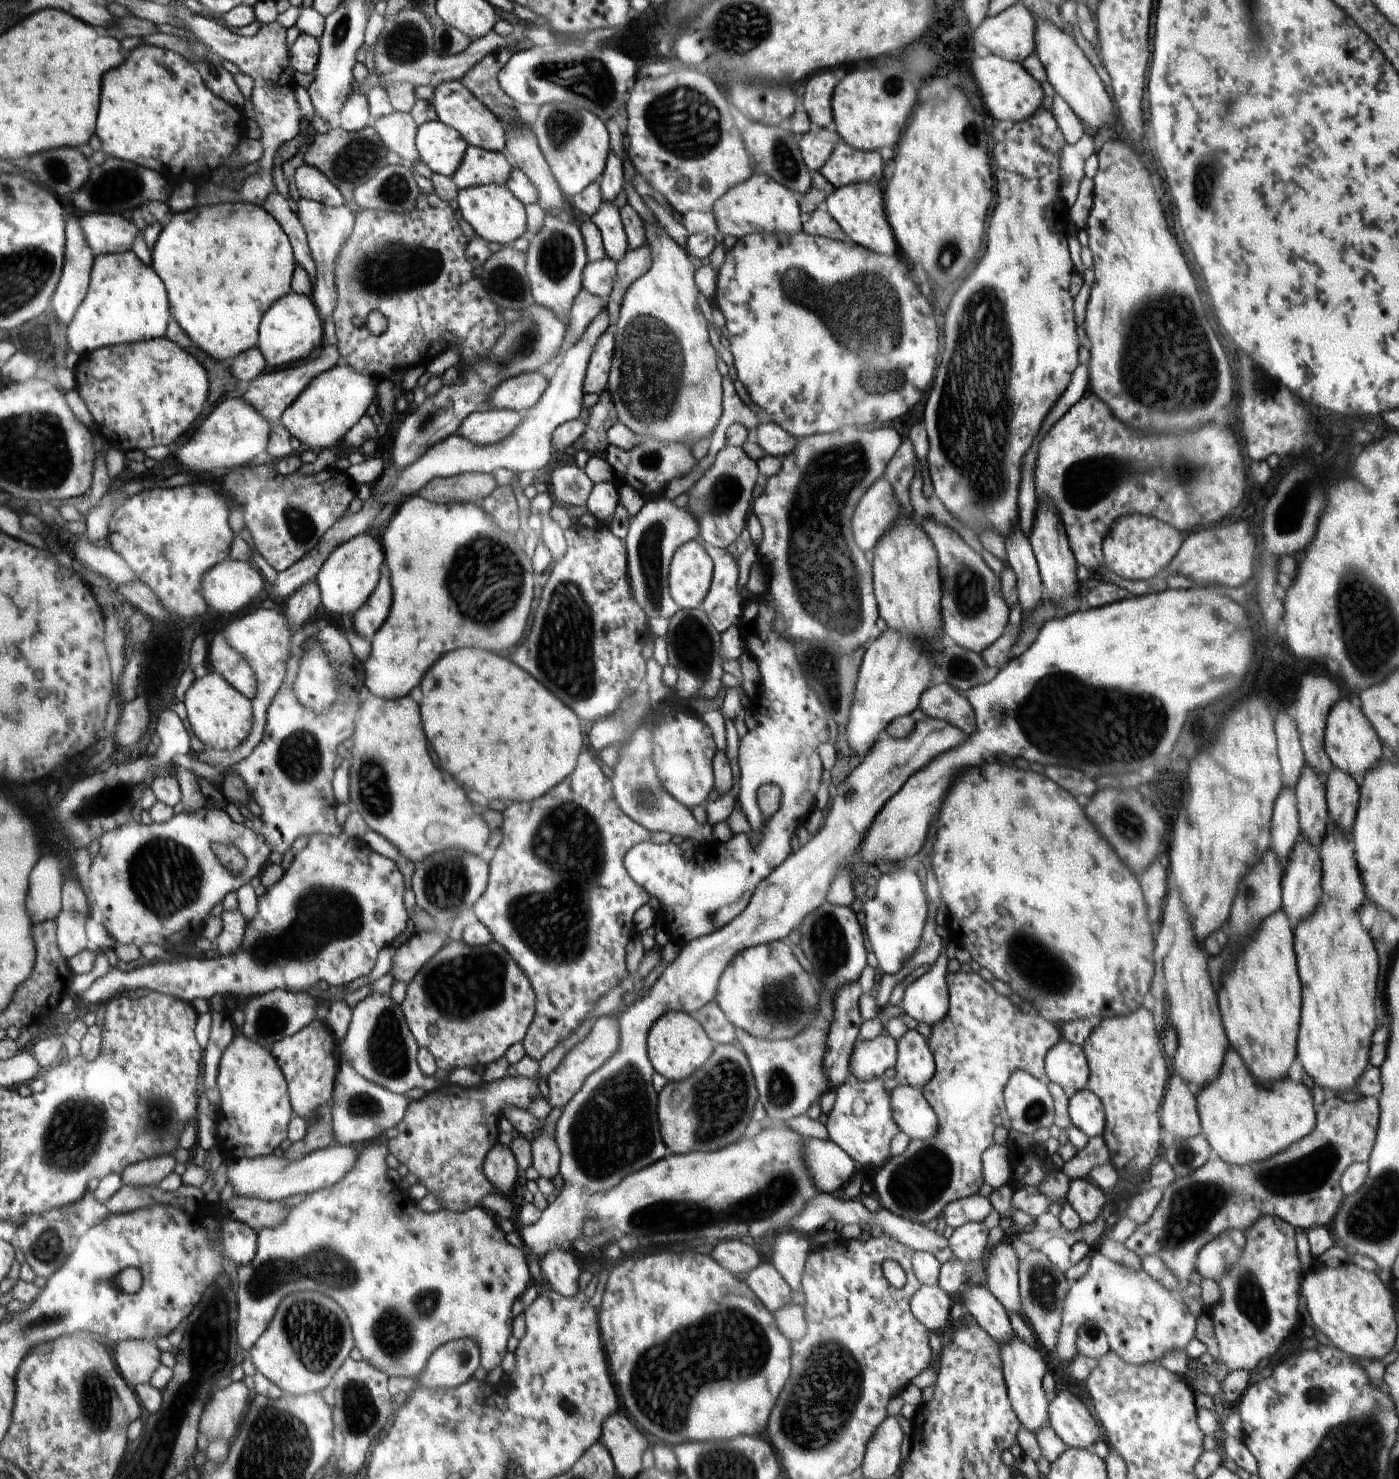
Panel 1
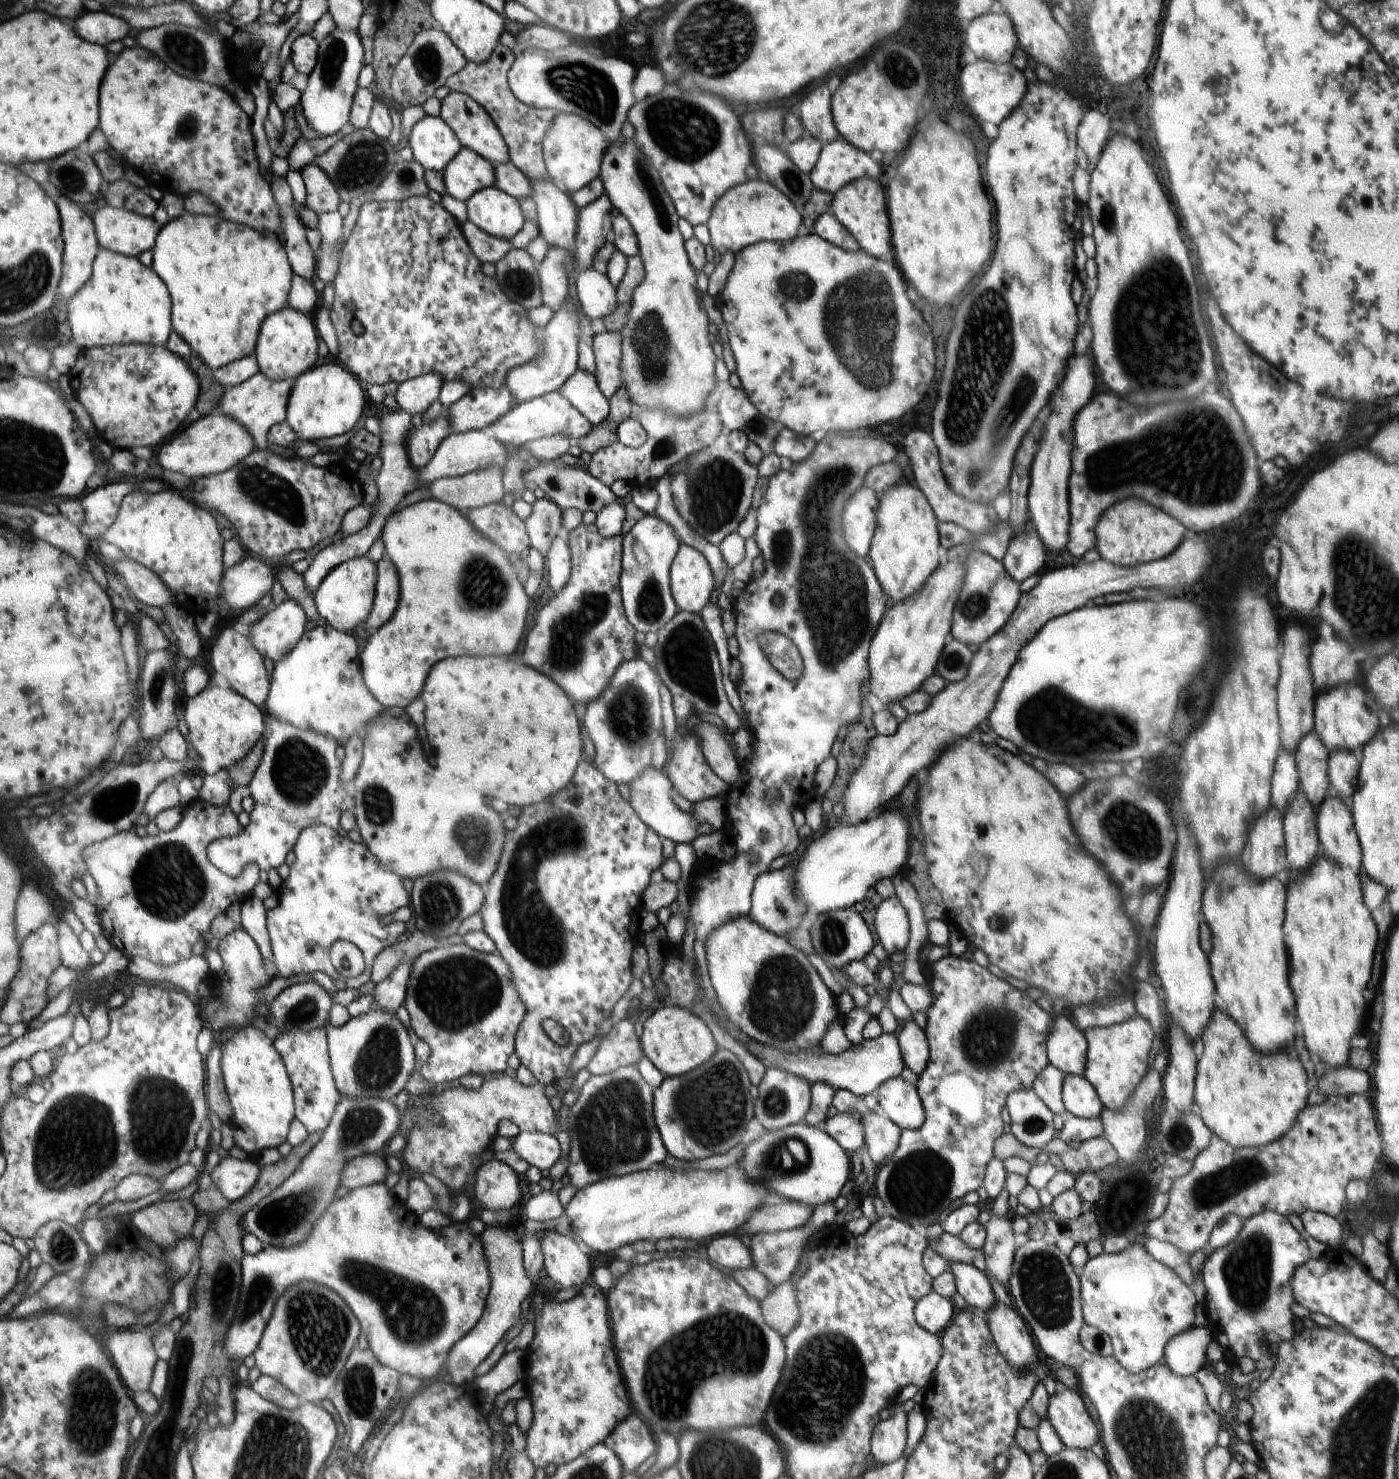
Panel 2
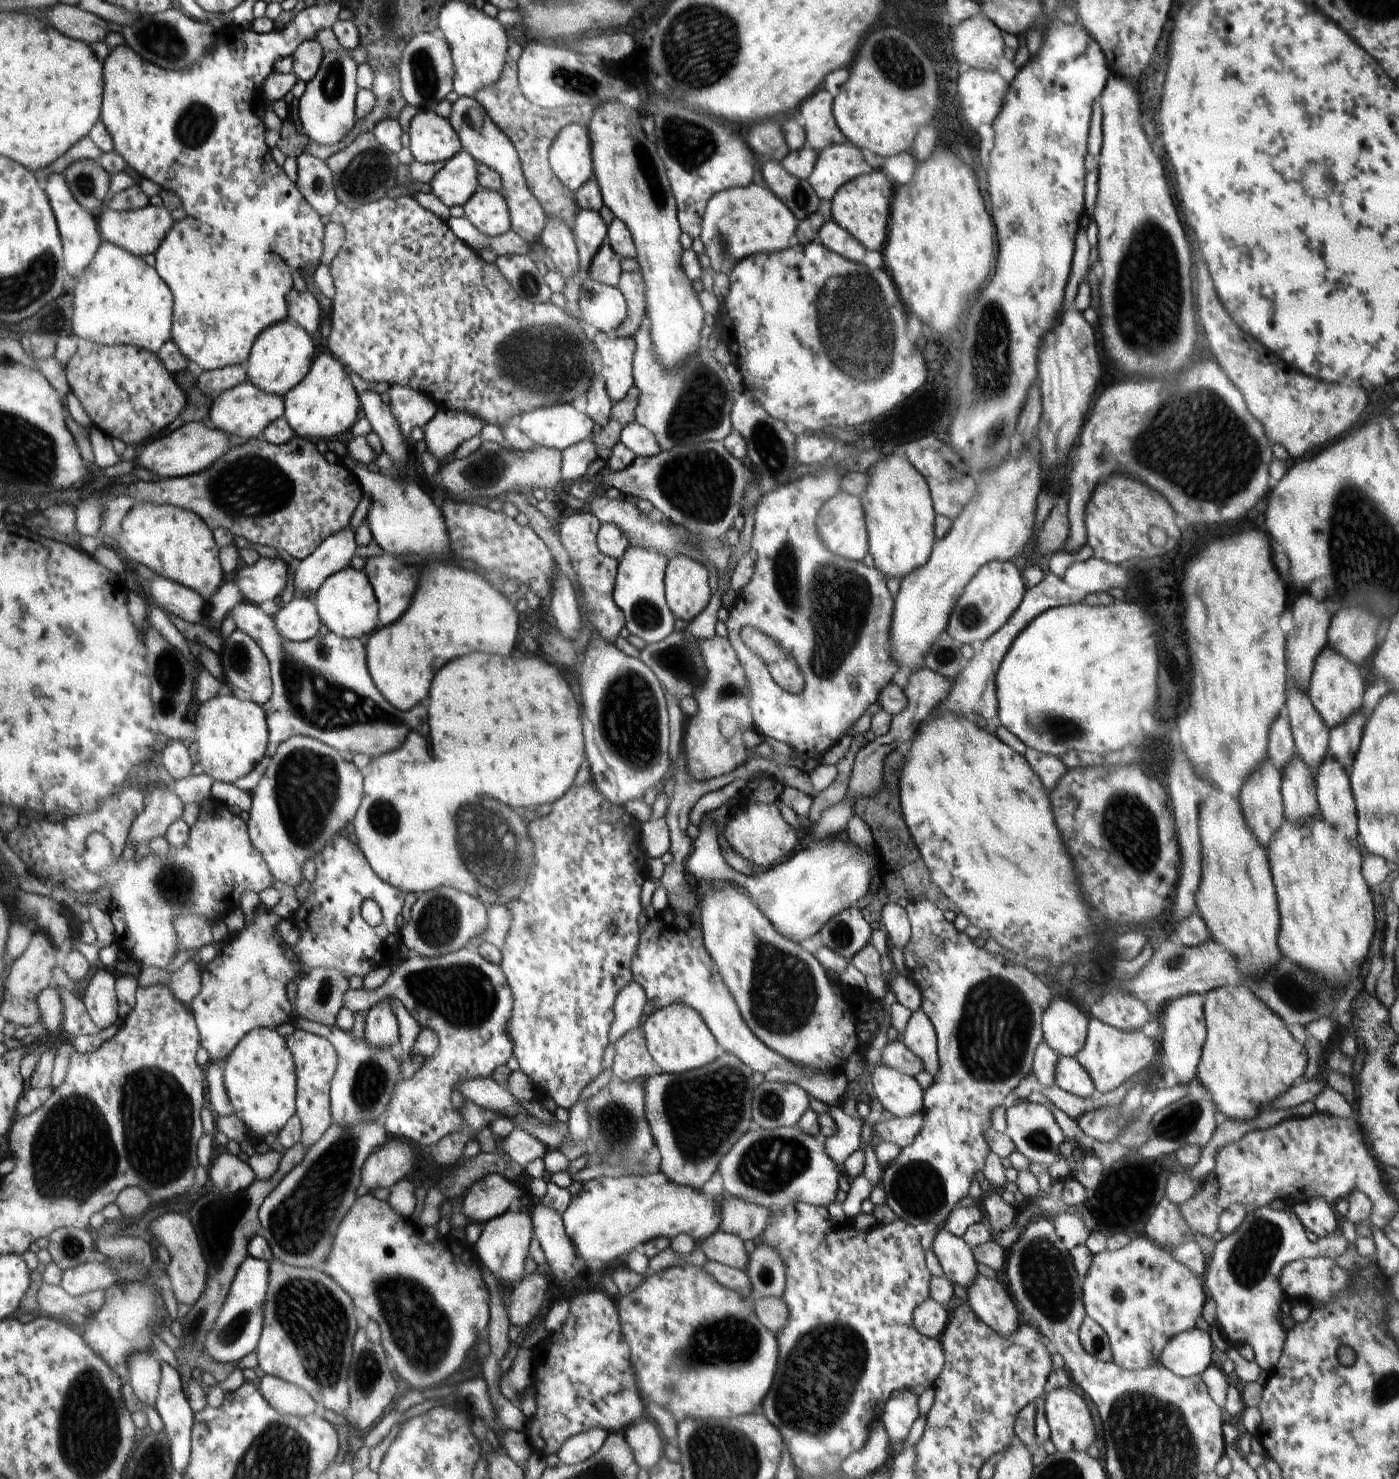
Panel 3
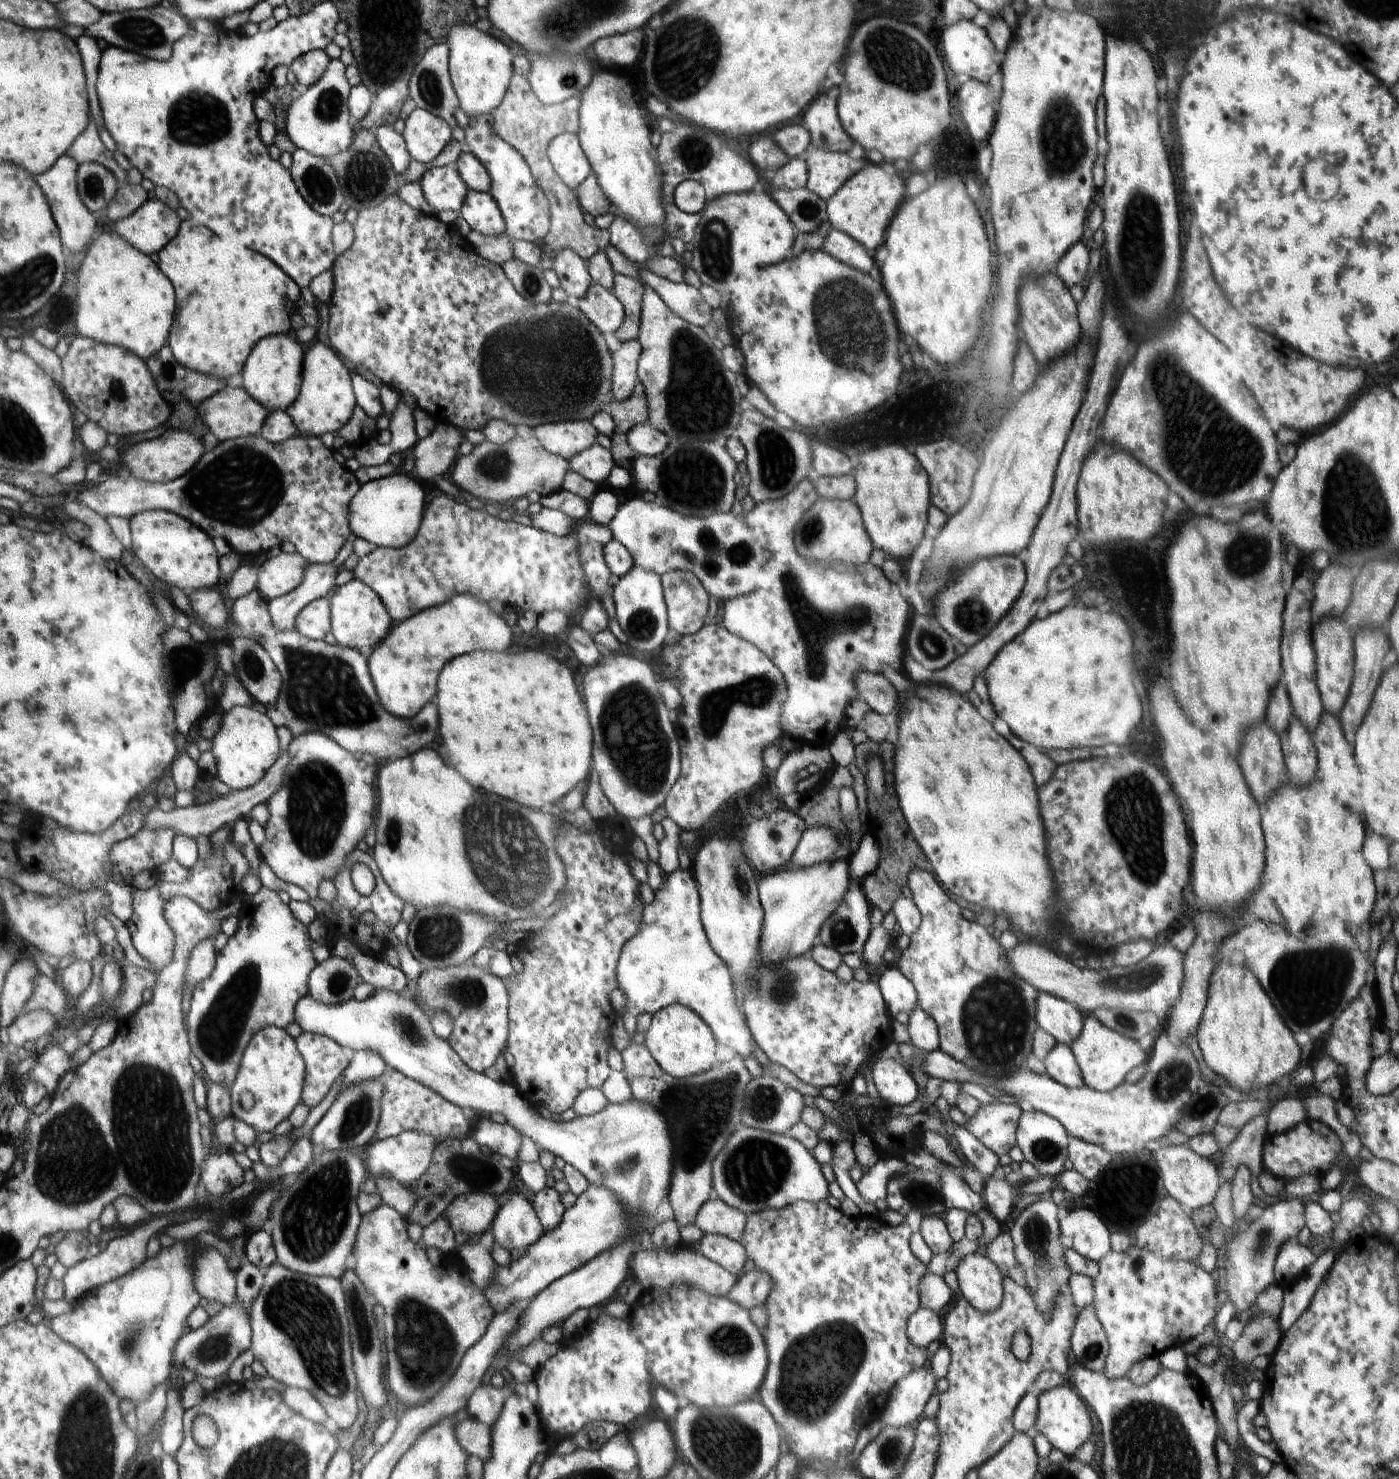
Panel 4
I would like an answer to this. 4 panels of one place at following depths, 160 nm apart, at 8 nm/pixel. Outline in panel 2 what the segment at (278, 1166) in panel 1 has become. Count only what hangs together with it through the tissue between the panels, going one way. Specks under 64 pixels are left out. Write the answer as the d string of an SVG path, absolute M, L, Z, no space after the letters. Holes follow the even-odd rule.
M368 1153L352 1159L341 1175L340 1185L344 1188L340 1188L340 1198L352 1189L384 1183L389 1172L385 1156ZM223 1158L210 1172L214 1184L229 1201L237 1201L246 1196L260 1179L262 1166L255 1158L239 1160Z

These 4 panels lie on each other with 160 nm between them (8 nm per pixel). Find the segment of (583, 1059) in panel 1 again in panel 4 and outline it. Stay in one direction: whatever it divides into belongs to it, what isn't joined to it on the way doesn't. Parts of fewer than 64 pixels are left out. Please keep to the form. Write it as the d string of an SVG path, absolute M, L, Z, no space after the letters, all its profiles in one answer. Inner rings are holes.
M632 1042L621 1052L621 1055L624 1062L622 1071L626 1076L638 1075L648 1078L660 1078L665 1073L655 1057L646 1048L646 1045L638 1046Z

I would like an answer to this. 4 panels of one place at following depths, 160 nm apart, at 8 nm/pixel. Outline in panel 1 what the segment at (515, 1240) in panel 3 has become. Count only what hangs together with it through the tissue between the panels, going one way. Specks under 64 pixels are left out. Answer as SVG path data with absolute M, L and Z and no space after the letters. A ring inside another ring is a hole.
M470 1338L455 1339L436 1348L427 1368L419 1375L418 1386L424 1388L457 1388L474 1376L482 1364L479 1344Z

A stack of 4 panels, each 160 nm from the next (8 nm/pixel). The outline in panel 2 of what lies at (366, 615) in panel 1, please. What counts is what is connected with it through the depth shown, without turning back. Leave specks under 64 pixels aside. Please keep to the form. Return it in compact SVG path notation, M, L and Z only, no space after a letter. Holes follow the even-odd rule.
M379 560L378 590L375 592L375 604L368 615L366 626L379 630L390 621L400 598L399 572L390 560Z

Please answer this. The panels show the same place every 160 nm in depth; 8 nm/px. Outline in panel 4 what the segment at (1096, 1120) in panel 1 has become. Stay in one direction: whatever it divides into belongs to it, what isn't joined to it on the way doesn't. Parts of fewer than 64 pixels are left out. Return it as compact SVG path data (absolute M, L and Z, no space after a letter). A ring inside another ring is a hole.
M1056 1043L1047 1052L1044 1062L1046 1074L1068 1088L1084 1085L1081 1068L1078 1066L1070 1045Z

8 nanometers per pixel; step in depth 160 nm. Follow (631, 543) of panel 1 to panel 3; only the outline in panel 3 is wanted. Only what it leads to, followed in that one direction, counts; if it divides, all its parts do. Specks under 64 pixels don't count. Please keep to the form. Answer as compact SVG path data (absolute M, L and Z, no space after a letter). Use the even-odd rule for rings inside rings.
M631 537L625 555L619 560L618 580L614 592L615 601L616 604L626 613L626 630L628 630L629 634L634 634L634 636L642 638L647 645L660 643L666 639L672 631L674 631L674 621L676 619L670 612L666 599L667 562L668 559L660 553L655 553L648 549L643 549L642 547L634 547L631 544Z

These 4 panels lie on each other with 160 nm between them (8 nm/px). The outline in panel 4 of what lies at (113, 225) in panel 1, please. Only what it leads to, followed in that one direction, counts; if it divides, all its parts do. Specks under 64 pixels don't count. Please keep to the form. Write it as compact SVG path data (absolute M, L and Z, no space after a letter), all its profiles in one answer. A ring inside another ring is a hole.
M151 196L136 212L115 222L115 232L140 252L156 254L175 238L182 226L176 211Z

